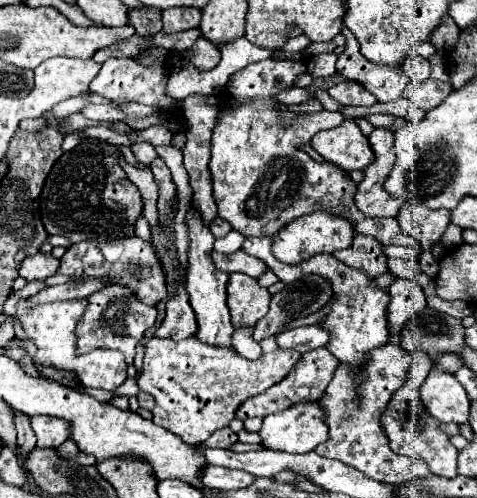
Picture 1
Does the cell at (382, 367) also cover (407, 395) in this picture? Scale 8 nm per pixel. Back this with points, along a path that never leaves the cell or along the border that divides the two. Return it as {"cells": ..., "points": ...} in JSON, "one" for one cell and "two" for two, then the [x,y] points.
{"cells":"two","points":[[405,347],[406,352],[411,356],[412,365],[407,373],[405,384],[393,393],[387,408],[381,413],[379,417],[381,425]]}

